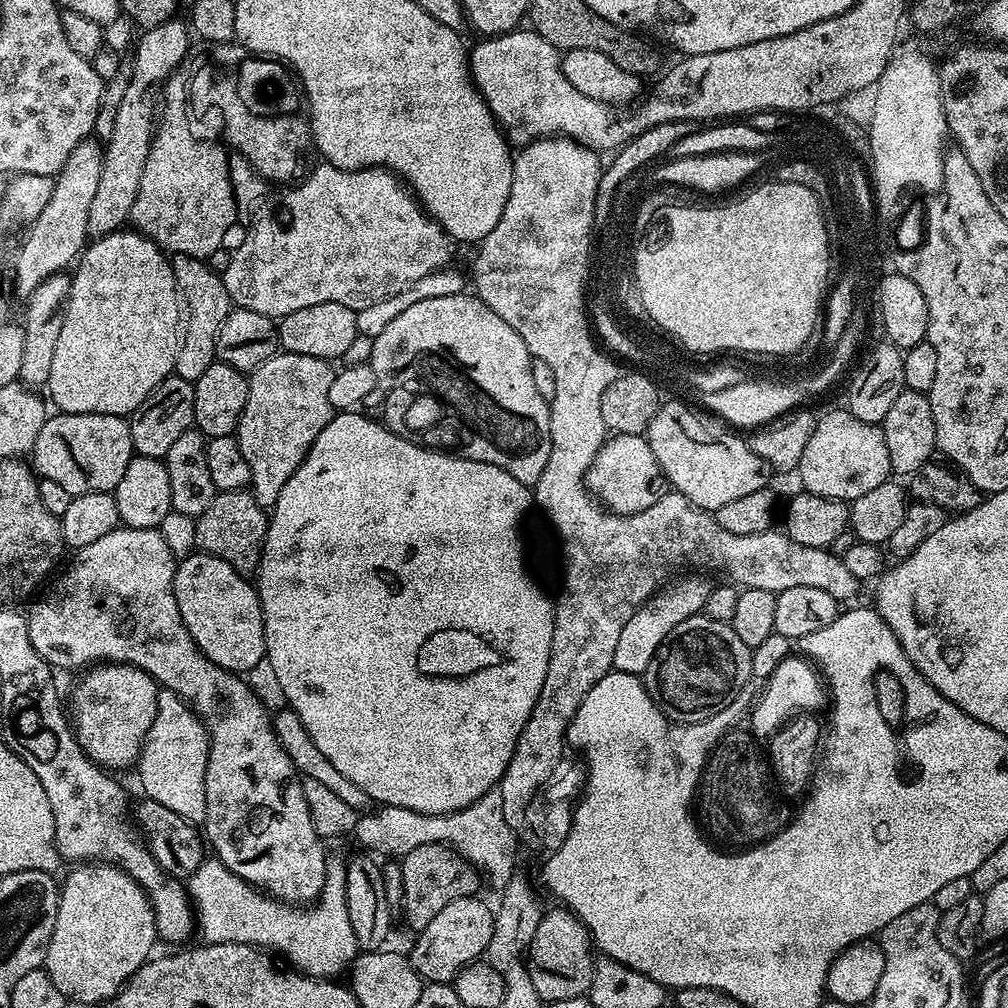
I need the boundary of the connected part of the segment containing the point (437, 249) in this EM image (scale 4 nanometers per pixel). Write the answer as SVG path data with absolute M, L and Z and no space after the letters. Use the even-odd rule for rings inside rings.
M320 162L306 176L292 186L297 188L287 189L284 224L274 225L272 232L250 229L228 265L222 268L224 285L235 307L273 318L294 314L302 306L318 306L318 302L342 302L342 306L359 310L388 300L412 287L418 278L426 278L426 274L439 272L453 263L452 237L420 207L396 173L386 168L359 168L351 172Z

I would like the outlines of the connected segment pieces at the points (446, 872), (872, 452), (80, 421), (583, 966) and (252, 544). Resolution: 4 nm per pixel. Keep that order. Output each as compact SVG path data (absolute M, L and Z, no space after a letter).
M427 844L410 850L399 861L402 870L402 915L403 923L413 932L421 932L442 911L442 906L450 906L458 898L475 896L481 890L482 876L465 856L459 856L447 844Z
M846 410L828 412L817 419L798 469L799 487L803 491L845 502L862 498L862 494L882 486L892 475L883 427L862 422L862 418L854 418Z
M65 412L49 415L38 433L38 442L32 447L30 464L40 480L58 482L74 497L95 492L115 493L133 455L130 426L125 417Z
M560 906L543 913L538 922L538 930L534 930L534 938L528 947L527 961L530 970L530 982L534 982L534 990L538 990L541 1000L551 1002L562 998L578 998L587 996L592 988L592 969L594 967L594 945L588 934L588 927L570 911Z
M217 491L214 502L206 506L204 513L196 520L196 543L199 551L230 562L241 574L255 573L260 566L260 555L268 533L269 513L252 496L251 491Z

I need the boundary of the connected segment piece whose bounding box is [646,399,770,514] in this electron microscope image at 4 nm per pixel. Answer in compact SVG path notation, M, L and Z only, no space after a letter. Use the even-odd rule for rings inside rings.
M665 399L650 422L646 439L650 450L654 450L654 458L658 460L658 466L662 470L665 481L675 491L682 493L694 506L715 514L722 506L726 506L726 502L746 498L746 494L754 494L758 490L768 488L770 484L768 463L752 452L752 448L743 435L732 432L711 432L686 405L679 404L676 400Z

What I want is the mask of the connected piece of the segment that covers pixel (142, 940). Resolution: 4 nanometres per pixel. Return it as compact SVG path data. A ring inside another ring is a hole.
M84 862L73 868L76 869L60 884L58 918L54 922L54 934L50 938L43 967L54 986L62 990L65 1001L77 1000L80 1004L103 1005L153 955L152 947L158 944L154 912L145 892L116 865L107 862Z

